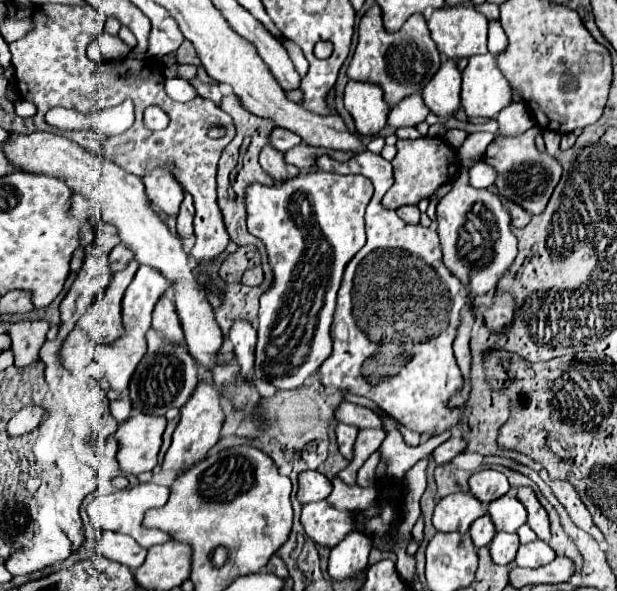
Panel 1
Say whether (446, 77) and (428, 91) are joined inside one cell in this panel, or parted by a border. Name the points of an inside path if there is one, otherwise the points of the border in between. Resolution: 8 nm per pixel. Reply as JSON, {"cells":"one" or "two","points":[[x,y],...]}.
{"cells":"one","points":[[438,89]]}

